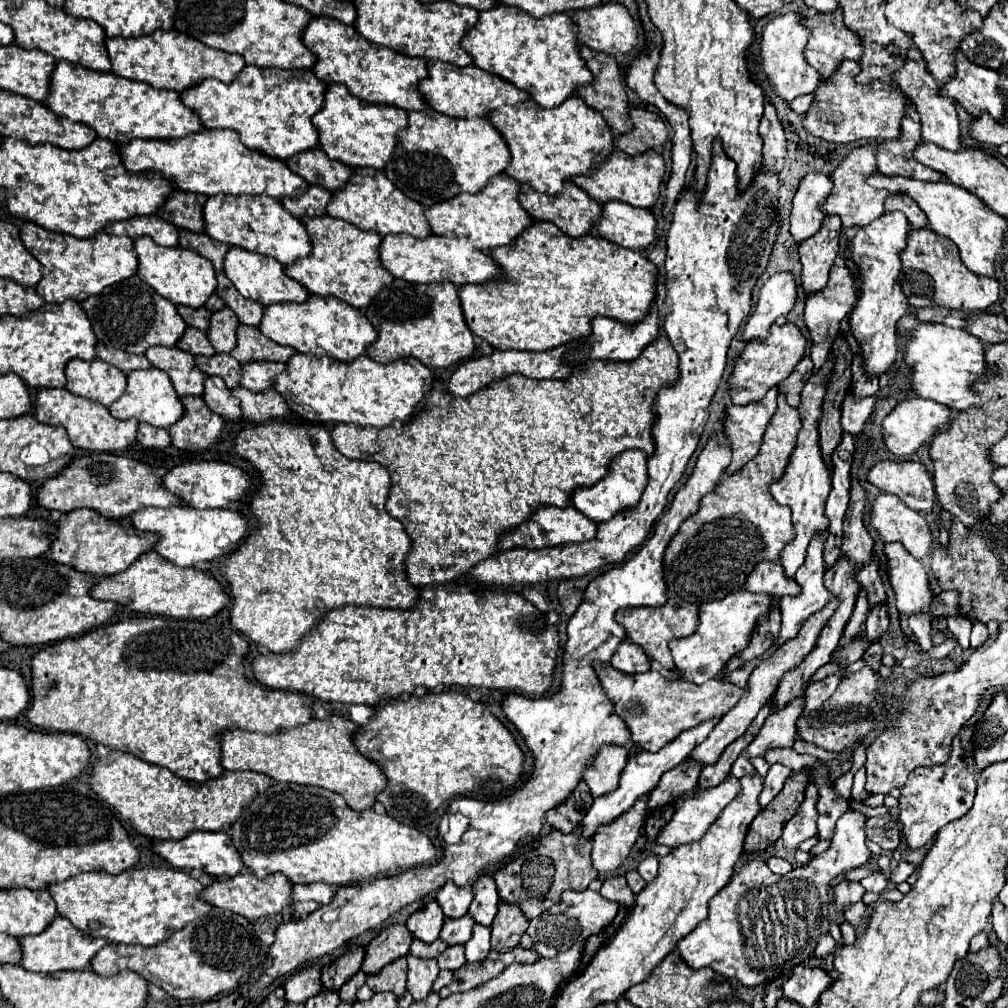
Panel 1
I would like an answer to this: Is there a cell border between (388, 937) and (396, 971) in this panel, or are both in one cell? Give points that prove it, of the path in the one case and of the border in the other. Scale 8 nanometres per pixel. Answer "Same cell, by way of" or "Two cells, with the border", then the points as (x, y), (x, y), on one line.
Two cells, with the border (367, 976), (379, 973), (384, 967), (386, 967), (386, 965), (388, 965), (388, 963), (392, 963), (392, 961), (395, 961), (396, 959), (405, 957)

